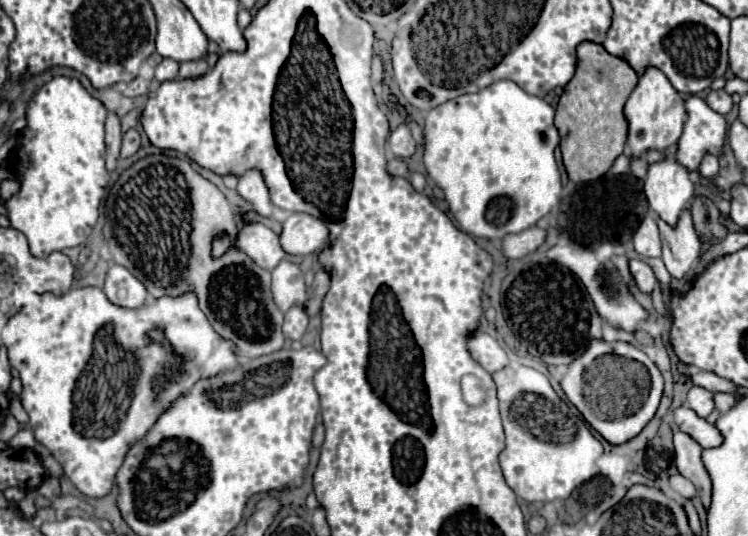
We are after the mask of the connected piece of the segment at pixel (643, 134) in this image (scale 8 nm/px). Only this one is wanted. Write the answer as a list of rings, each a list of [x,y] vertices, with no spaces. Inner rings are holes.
[[[645,69],[645,73],[639,77],[637,87],[627,99],[625,117],[629,121],[627,145],[631,147],[631,153],[635,157],[643,157],[645,151],[649,149],[665,151],[669,145],[677,143],[683,133],[683,123],[687,119],[687,113],[681,95],[673,89],[665,73],[661,73],[661,69]]]

